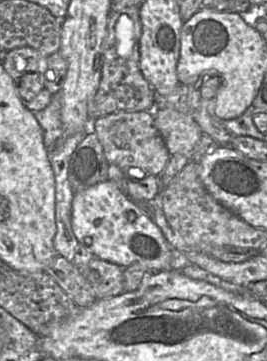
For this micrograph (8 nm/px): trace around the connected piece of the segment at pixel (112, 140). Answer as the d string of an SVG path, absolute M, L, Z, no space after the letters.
M120 111L98 117L91 122L87 132L96 133L107 162L119 167L127 179L131 179L128 169L132 167L141 169L146 175L160 176L171 156L155 126L153 115L147 111Z

